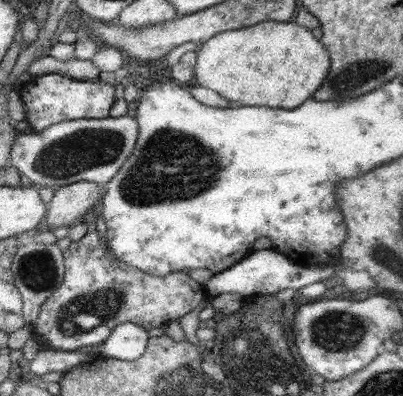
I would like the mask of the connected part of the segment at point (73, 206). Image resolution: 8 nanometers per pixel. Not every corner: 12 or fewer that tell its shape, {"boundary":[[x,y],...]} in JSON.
{"boundary":[[99,183],[56,189],[41,229],[75,225],[97,199]]}

